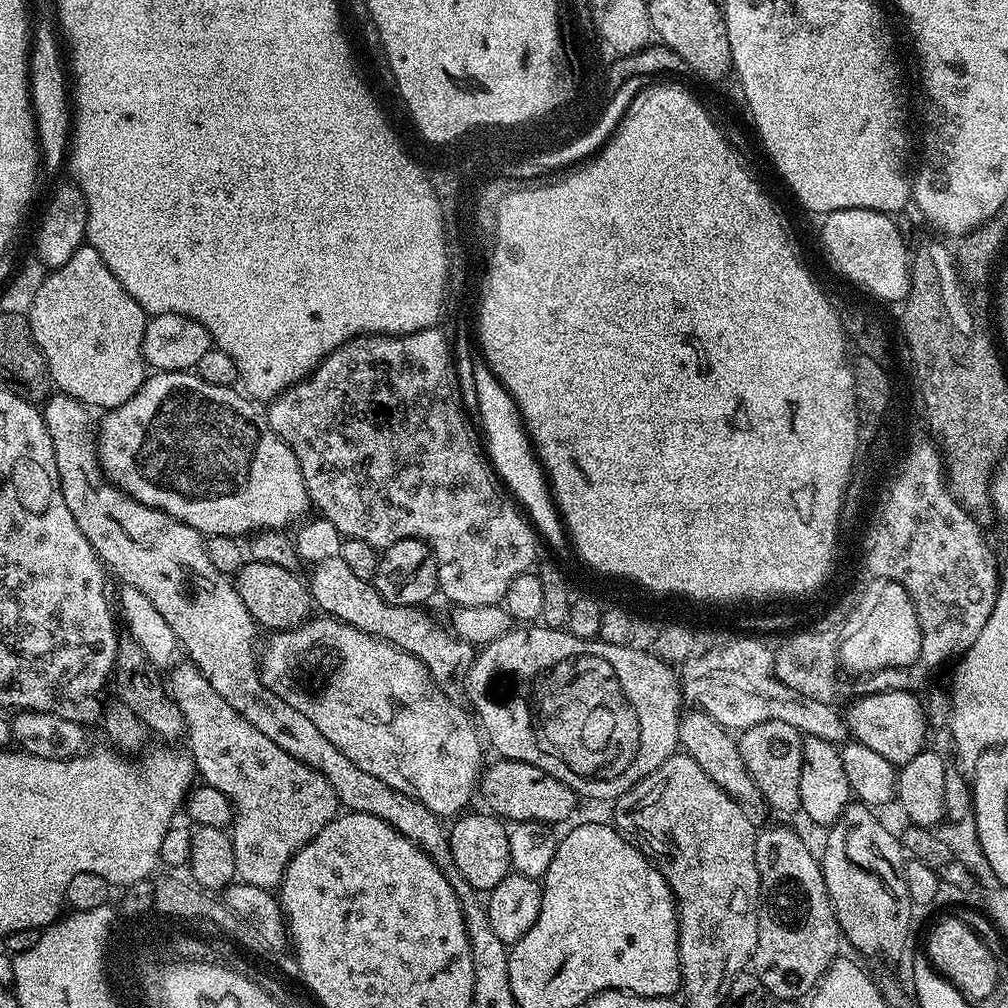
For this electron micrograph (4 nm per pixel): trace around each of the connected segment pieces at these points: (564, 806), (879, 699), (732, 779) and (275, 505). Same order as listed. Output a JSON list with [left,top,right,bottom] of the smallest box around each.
[[478,758,577,826],[846,688,930,766],[678,710,761,810],[96,370,310,538]]

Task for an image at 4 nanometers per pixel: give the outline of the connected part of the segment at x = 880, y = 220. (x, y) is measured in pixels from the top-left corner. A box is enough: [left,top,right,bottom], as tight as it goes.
[820,208,910,304]

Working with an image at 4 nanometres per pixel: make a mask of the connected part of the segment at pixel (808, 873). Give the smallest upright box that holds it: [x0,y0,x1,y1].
[750,828,842,1001]

